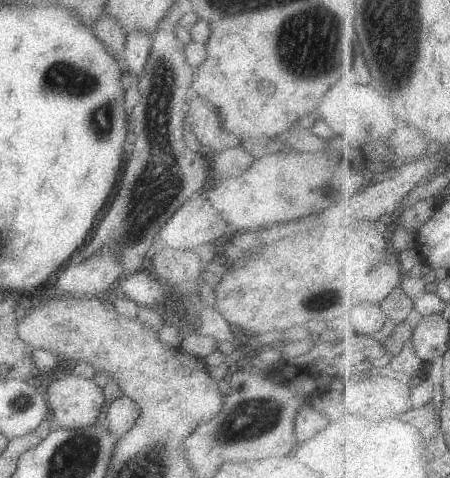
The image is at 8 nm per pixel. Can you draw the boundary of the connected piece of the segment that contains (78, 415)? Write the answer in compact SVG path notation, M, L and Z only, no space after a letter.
M68 369L63 378L44 388L49 414L54 414L57 427L79 429L96 424L104 403L102 389L80 374Z

